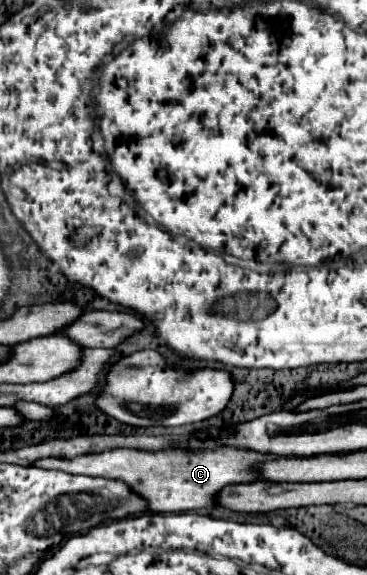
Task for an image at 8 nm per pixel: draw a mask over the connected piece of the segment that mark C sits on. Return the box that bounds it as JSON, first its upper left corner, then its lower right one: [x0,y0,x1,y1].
[33,447,275,513]

